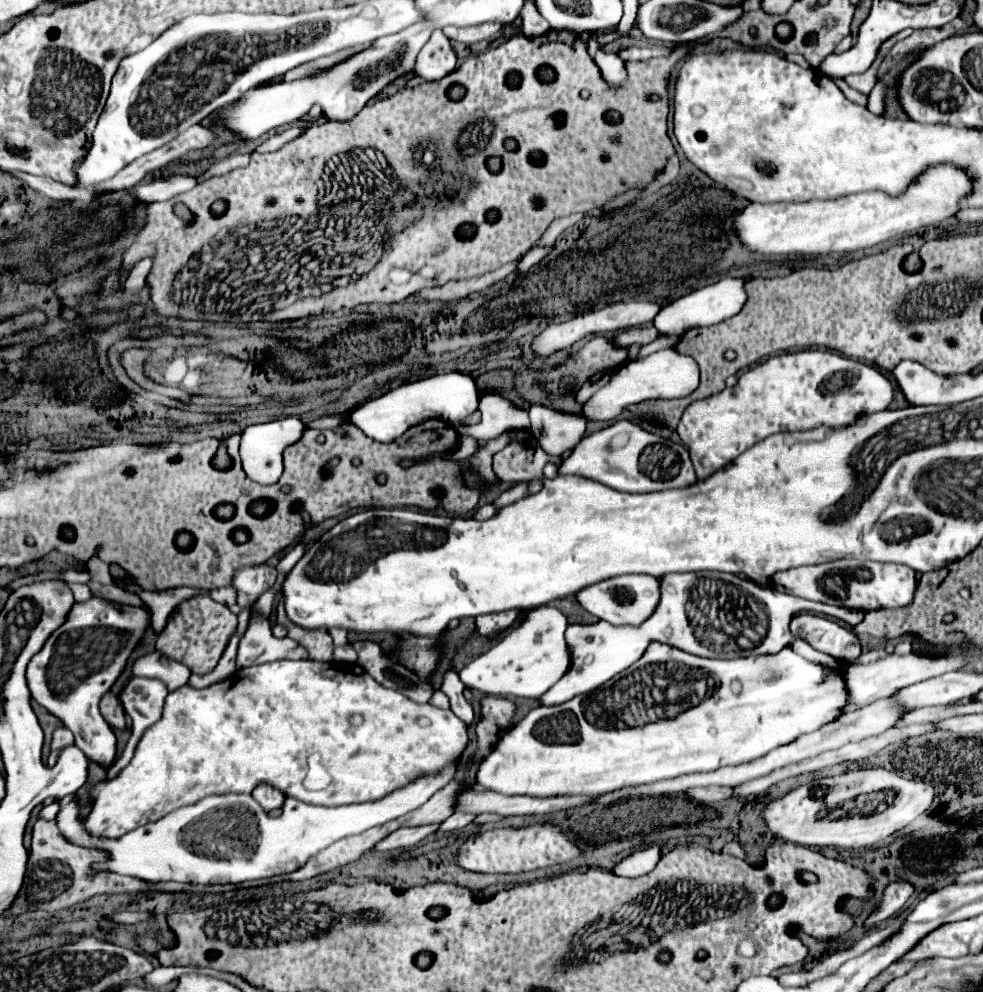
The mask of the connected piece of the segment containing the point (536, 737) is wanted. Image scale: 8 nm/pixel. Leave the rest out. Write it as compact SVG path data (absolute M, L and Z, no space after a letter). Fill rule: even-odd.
M650 643L647 650L636 661L632 667L616 675L612 681L606 685L594 689L588 695L576 695L574 699L556 705L556 707L536 707L532 709L522 721L518 721L502 739L498 745L490 751L486 759L480 761L478 771L476 771L476 783L488 791L502 793L502 795L532 795L532 797L554 797L554 795L602 795L620 787L630 787L630 785L642 785L642 783L652 783L652 781L662 781L662 779L672 779L678 775L686 773L700 773L700 771L716 771L726 765L740 765L758 757L764 757L770 749L776 749L780 745L786 745L794 741L798 735L812 733L820 729L822 725L838 719L840 709L846 705L846 691L842 683L842 673L834 673L822 665L810 663L802 659L800 655L792 653L790 649L782 649L780 653L774 655L752 655L752 657L740 657L740 659L706 659L706 657L694 657L682 649L676 649L672 645L664 643Z

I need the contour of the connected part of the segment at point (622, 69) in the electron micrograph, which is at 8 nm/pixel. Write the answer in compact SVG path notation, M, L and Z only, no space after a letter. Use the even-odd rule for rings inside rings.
M598 53L596 57L594 57L594 61L596 61L596 65L600 67L600 73L602 73L602 79L606 81L606 85L608 87L612 87L612 89L616 89L616 87L620 87L624 81L626 81L626 77L628 77L628 73L626 73L626 63L616 55L616 53Z

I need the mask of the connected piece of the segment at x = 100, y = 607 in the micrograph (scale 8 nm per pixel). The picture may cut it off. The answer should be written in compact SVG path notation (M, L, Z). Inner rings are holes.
M78 583L70 587L74 591L74 599L84 603L72 605L66 621L30 659L26 669L28 689L32 697L48 709L48 713L56 715L74 733L76 747L80 747L88 759L108 767L116 757L116 737L100 715L98 703L120 677L128 657L150 627L150 611L130 605L122 605L118 609L110 601L90 597L88 585Z

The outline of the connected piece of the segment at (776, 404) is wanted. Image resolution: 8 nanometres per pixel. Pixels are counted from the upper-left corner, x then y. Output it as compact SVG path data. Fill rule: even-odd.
M804 349L794 353L774 355L744 375L740 375L734 387L710 395L708 399L692 401L678 423L678 435L690 451L690 459L696 469L698 479L710 477L714 471L732 463L740 453L752 447L756 441L762 441L774 433L794 433L810 431L816 427L846 427L852 425L860 415L884 411L892 403L892 383L874 367L842 357L836 351L828 349Z

